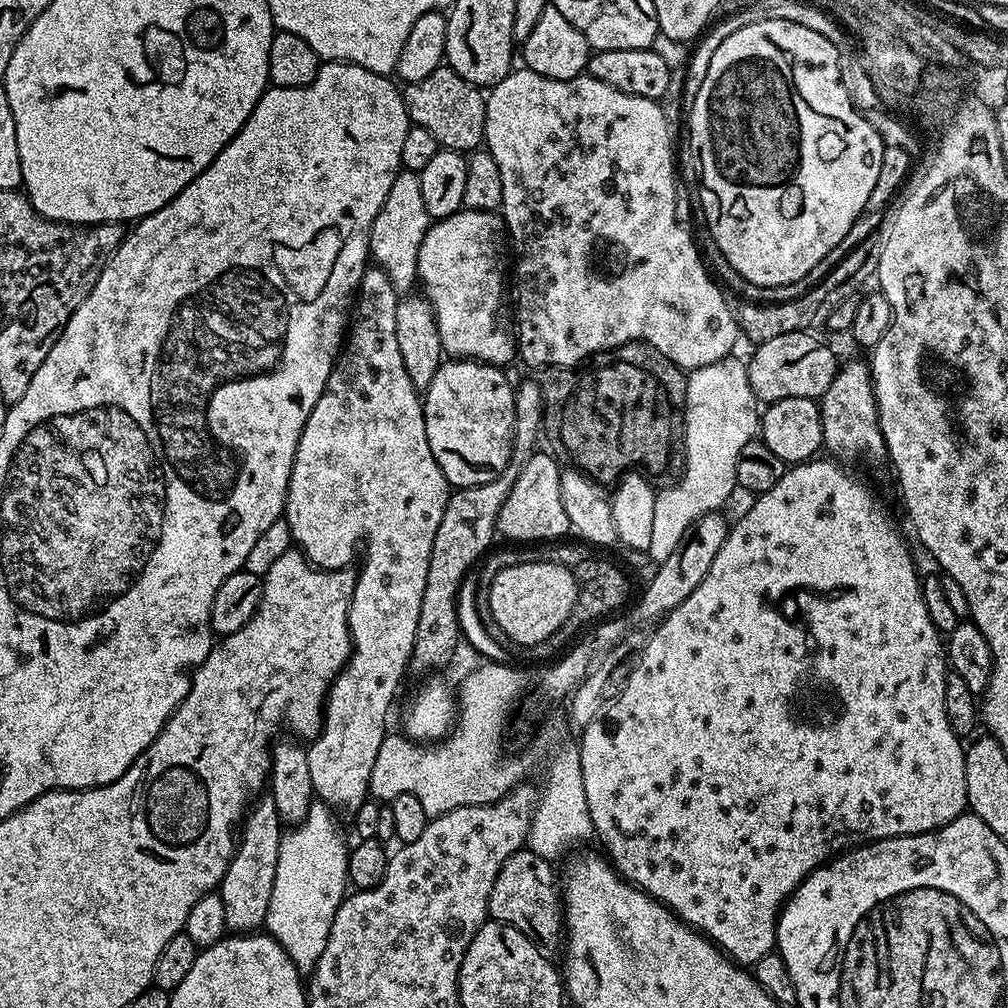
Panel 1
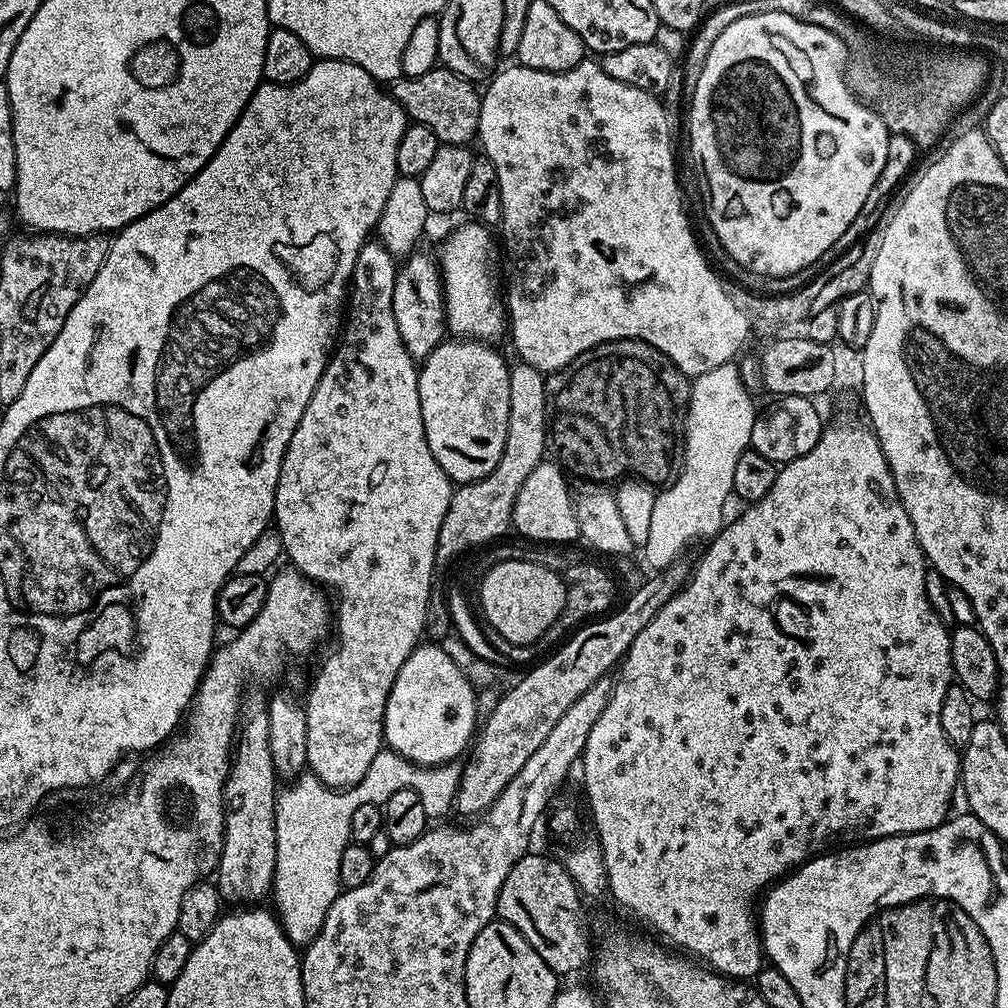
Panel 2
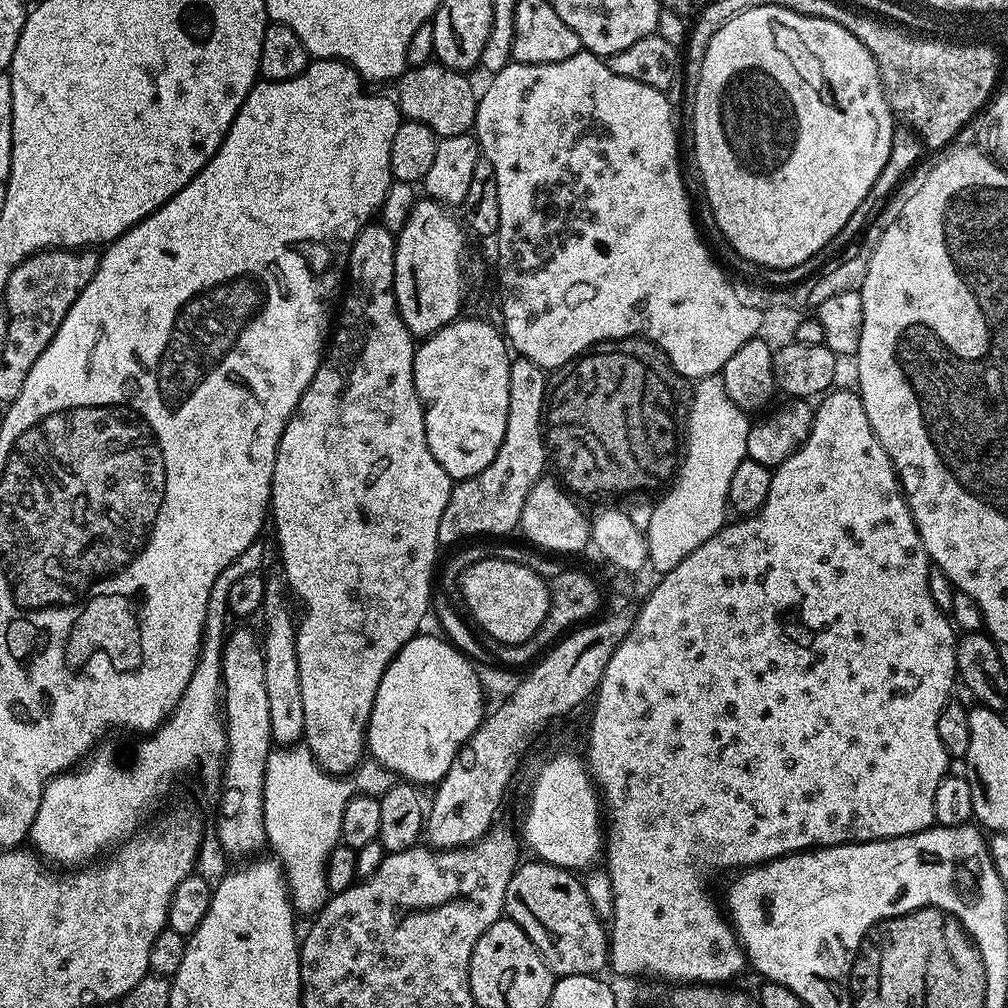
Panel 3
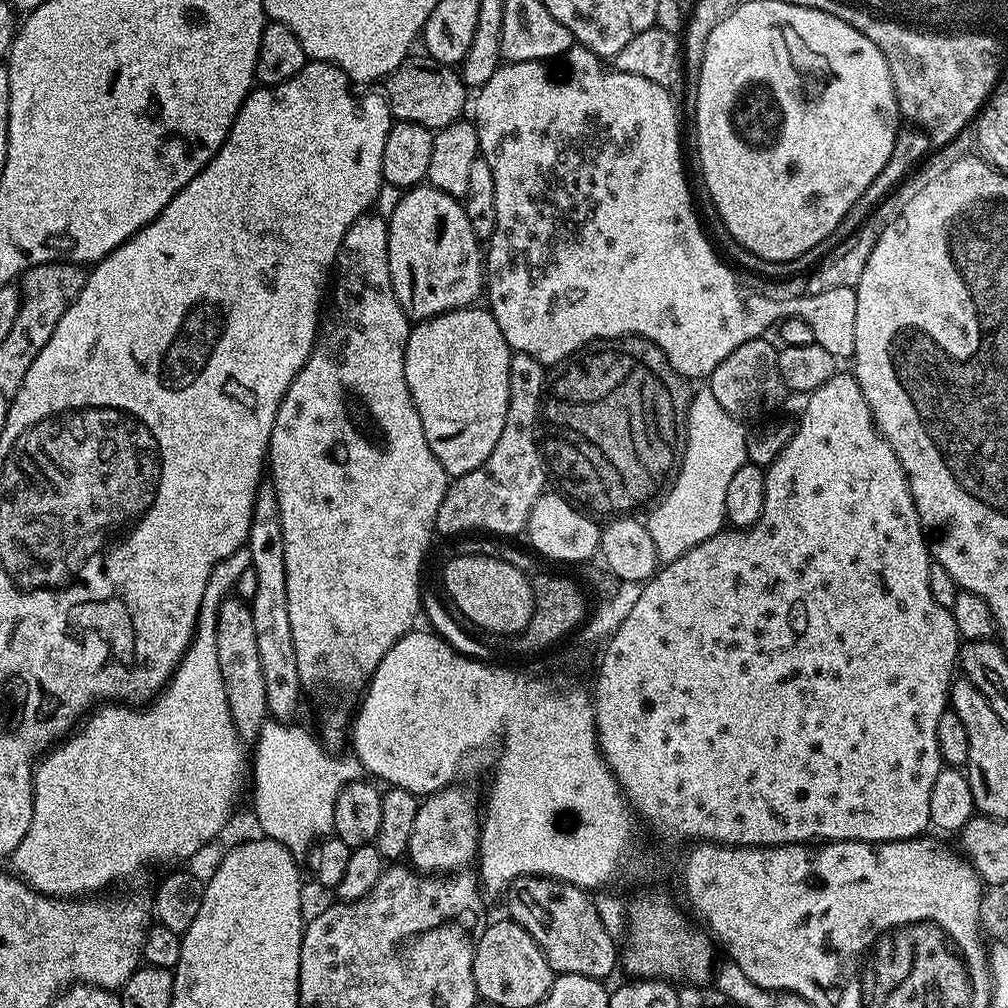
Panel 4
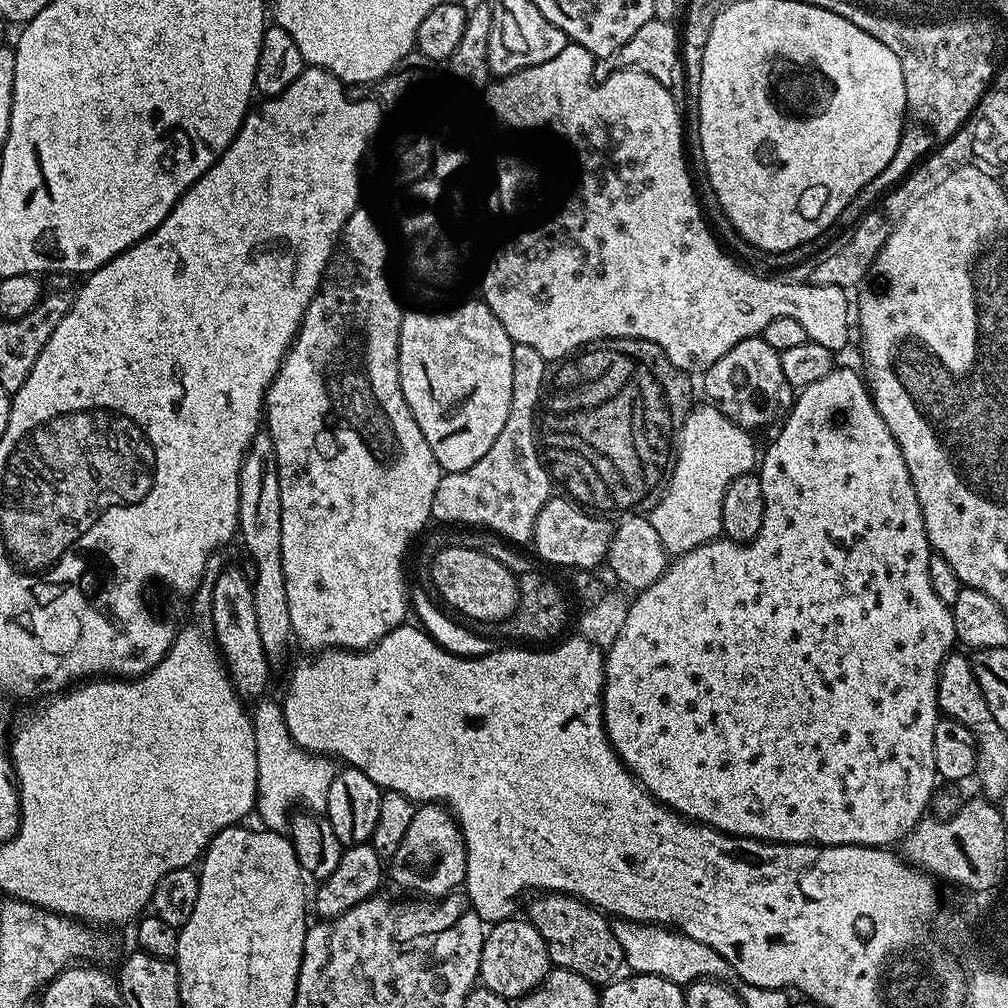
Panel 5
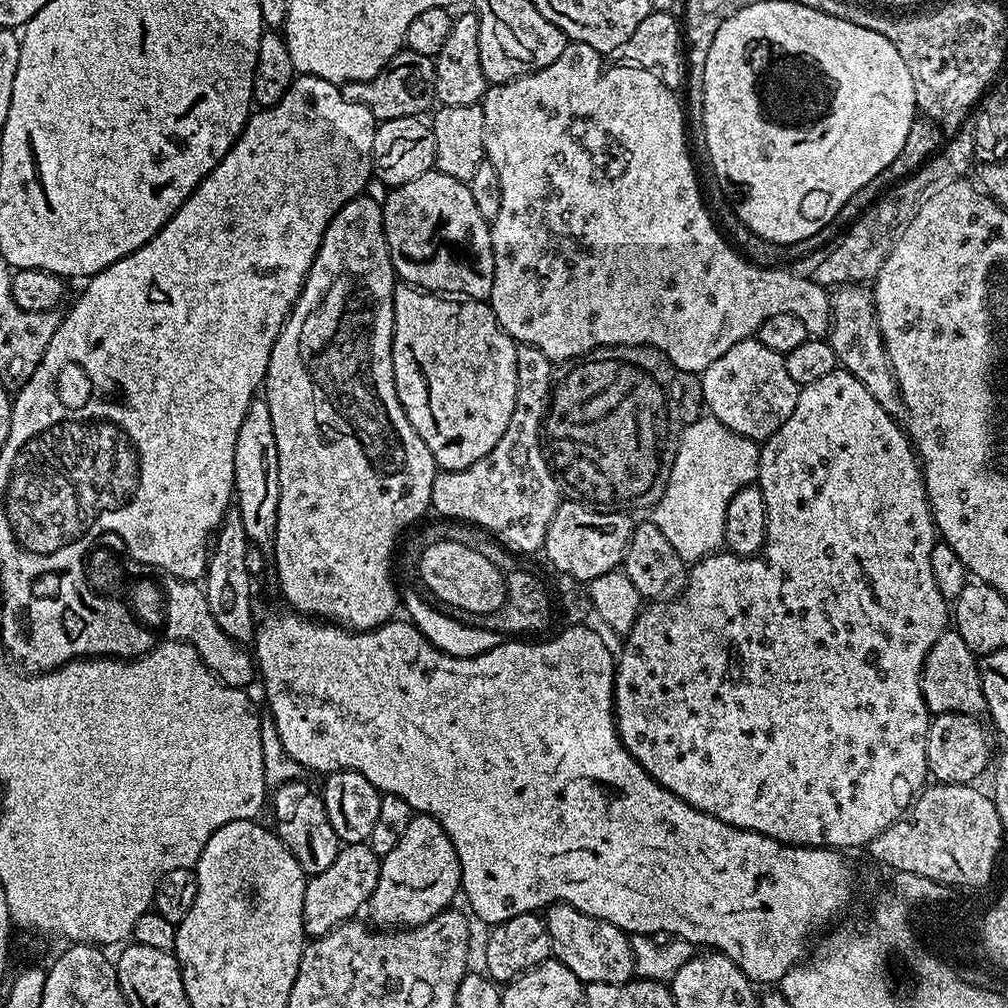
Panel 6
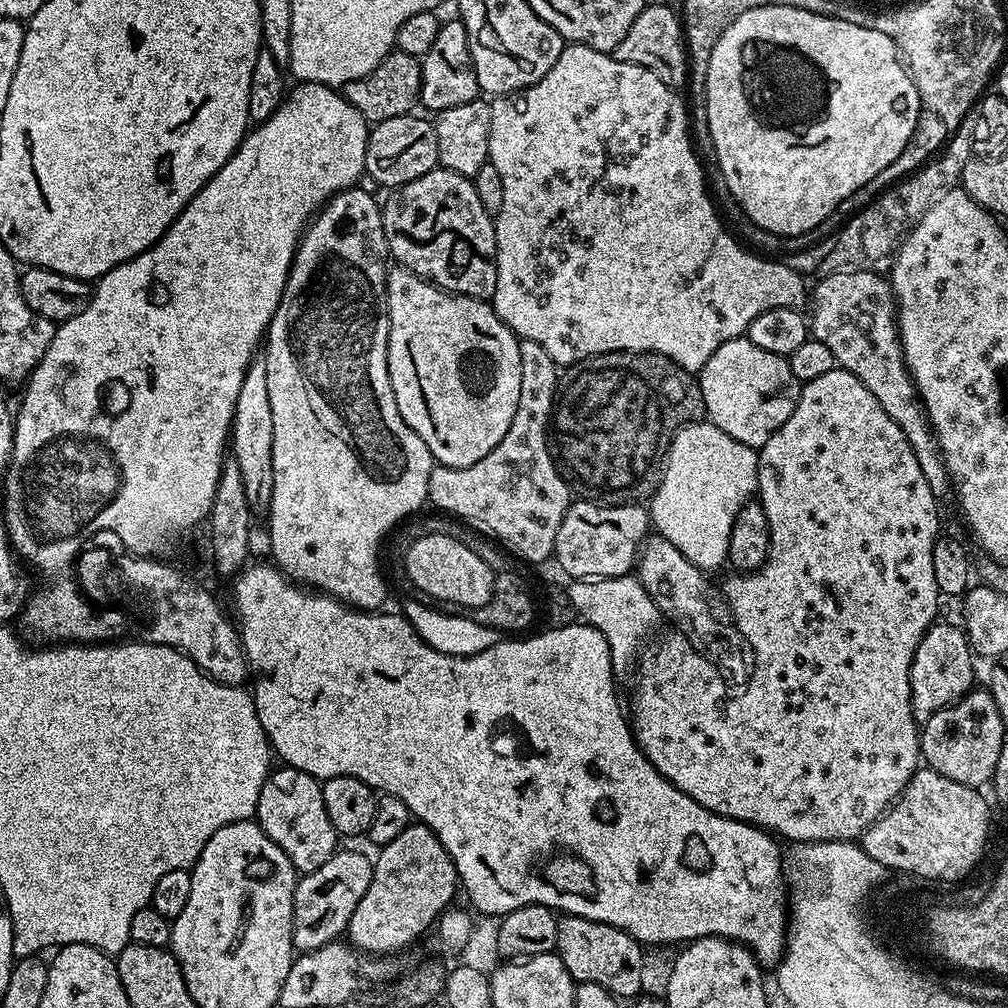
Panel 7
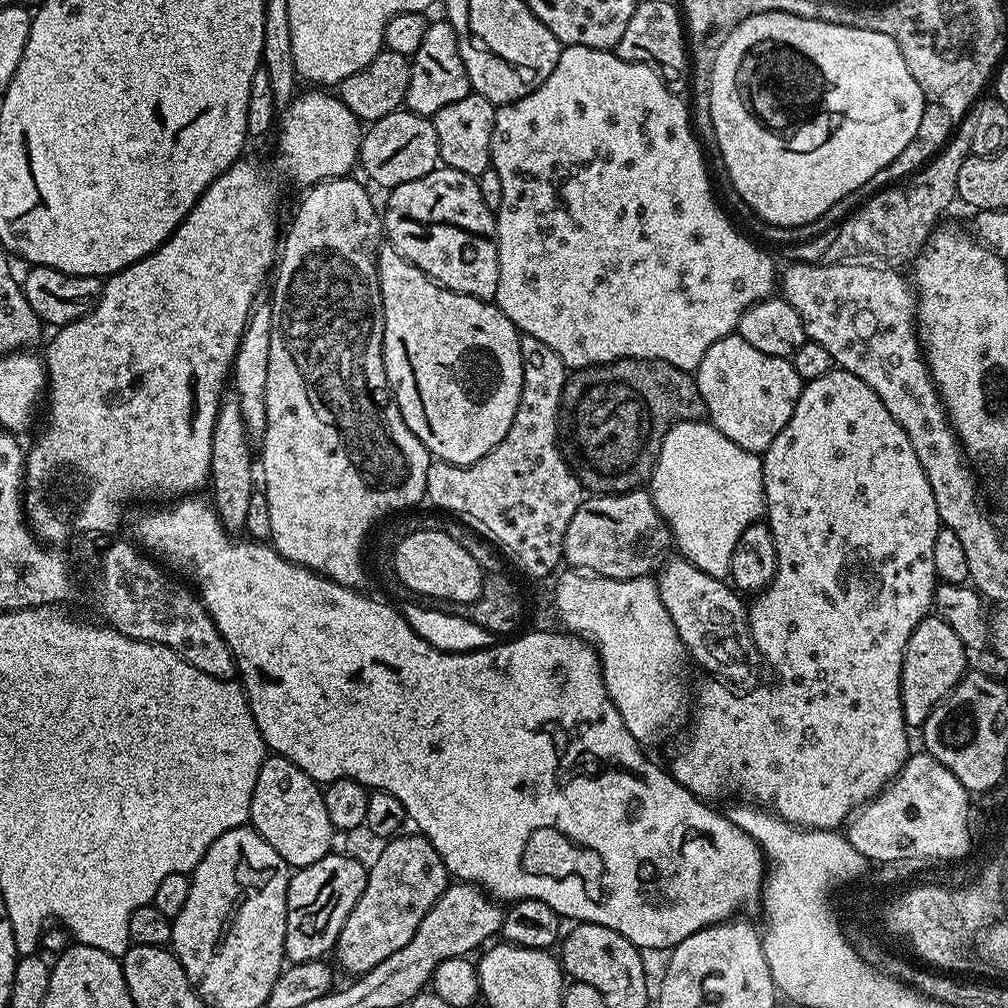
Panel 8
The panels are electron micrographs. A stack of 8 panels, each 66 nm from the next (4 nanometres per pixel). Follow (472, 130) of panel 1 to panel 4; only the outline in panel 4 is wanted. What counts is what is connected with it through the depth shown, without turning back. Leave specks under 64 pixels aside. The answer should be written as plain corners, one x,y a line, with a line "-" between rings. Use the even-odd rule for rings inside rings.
420,54
417,60
409,58
402,61
383,81
382,87
396,120
418,122
433,130
445,128
461,119
465,115
464,107
470,104
470,92
461,73
453,65
443,64
424,54

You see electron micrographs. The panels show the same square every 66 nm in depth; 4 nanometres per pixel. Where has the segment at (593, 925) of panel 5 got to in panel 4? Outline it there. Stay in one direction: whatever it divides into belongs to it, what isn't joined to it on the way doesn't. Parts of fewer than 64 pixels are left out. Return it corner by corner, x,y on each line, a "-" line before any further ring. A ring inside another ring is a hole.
520,876
512,881
506,893
507,915
534,938
534,942
544,952
546,962
556,974
582,974
586,978
603,981
604,976
618,968
618,944
606,934
602,918
598,918
595,899
585,889
565,880
555,880
553,876

